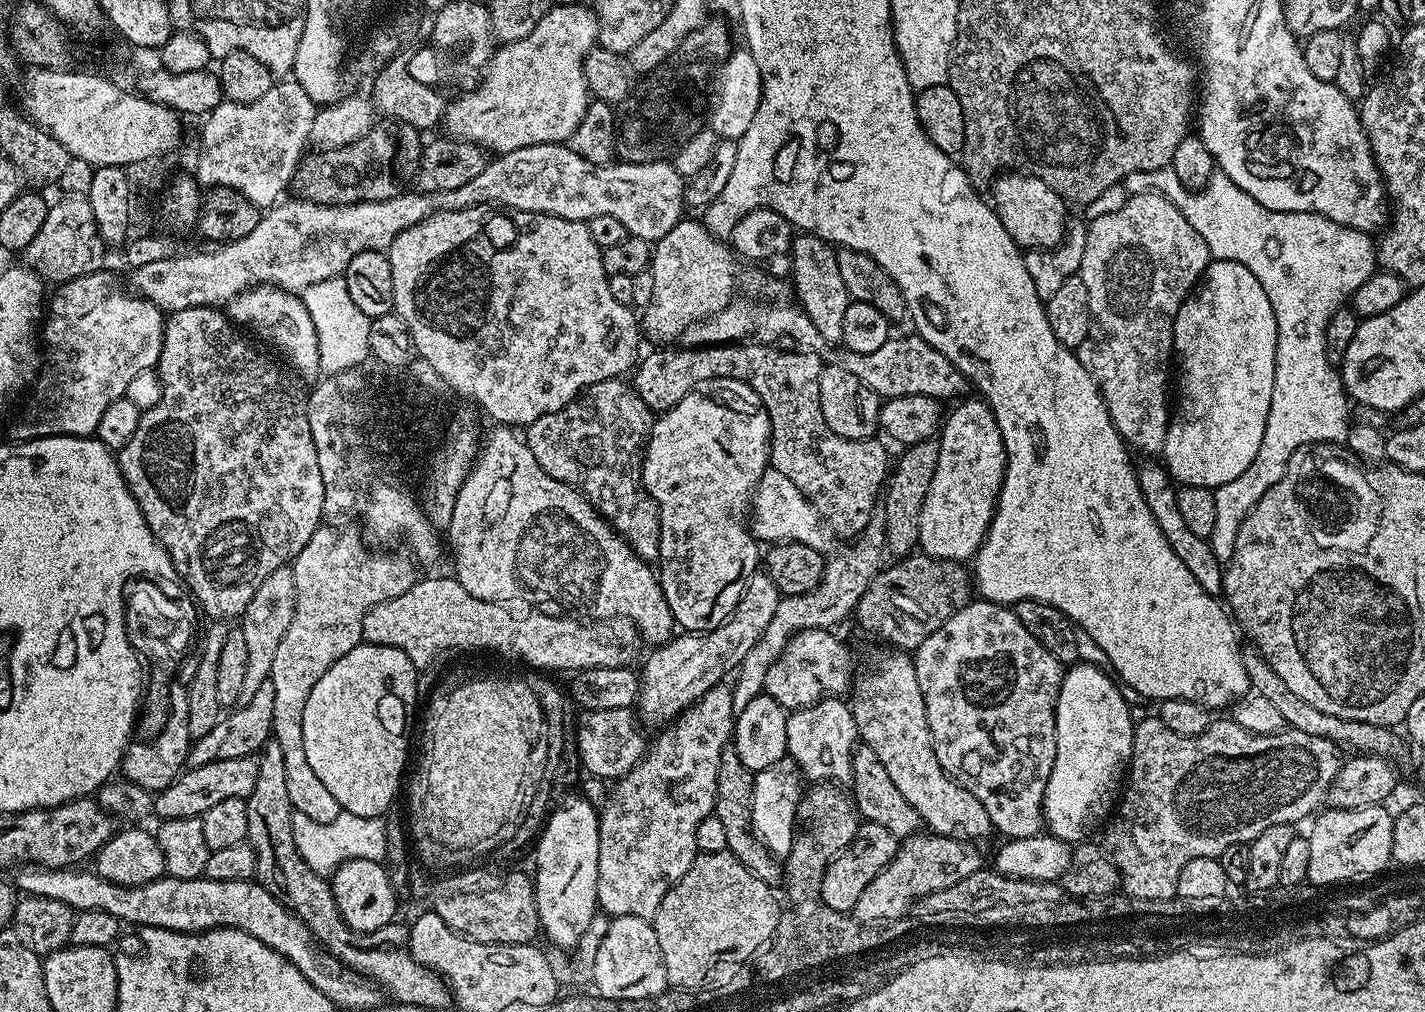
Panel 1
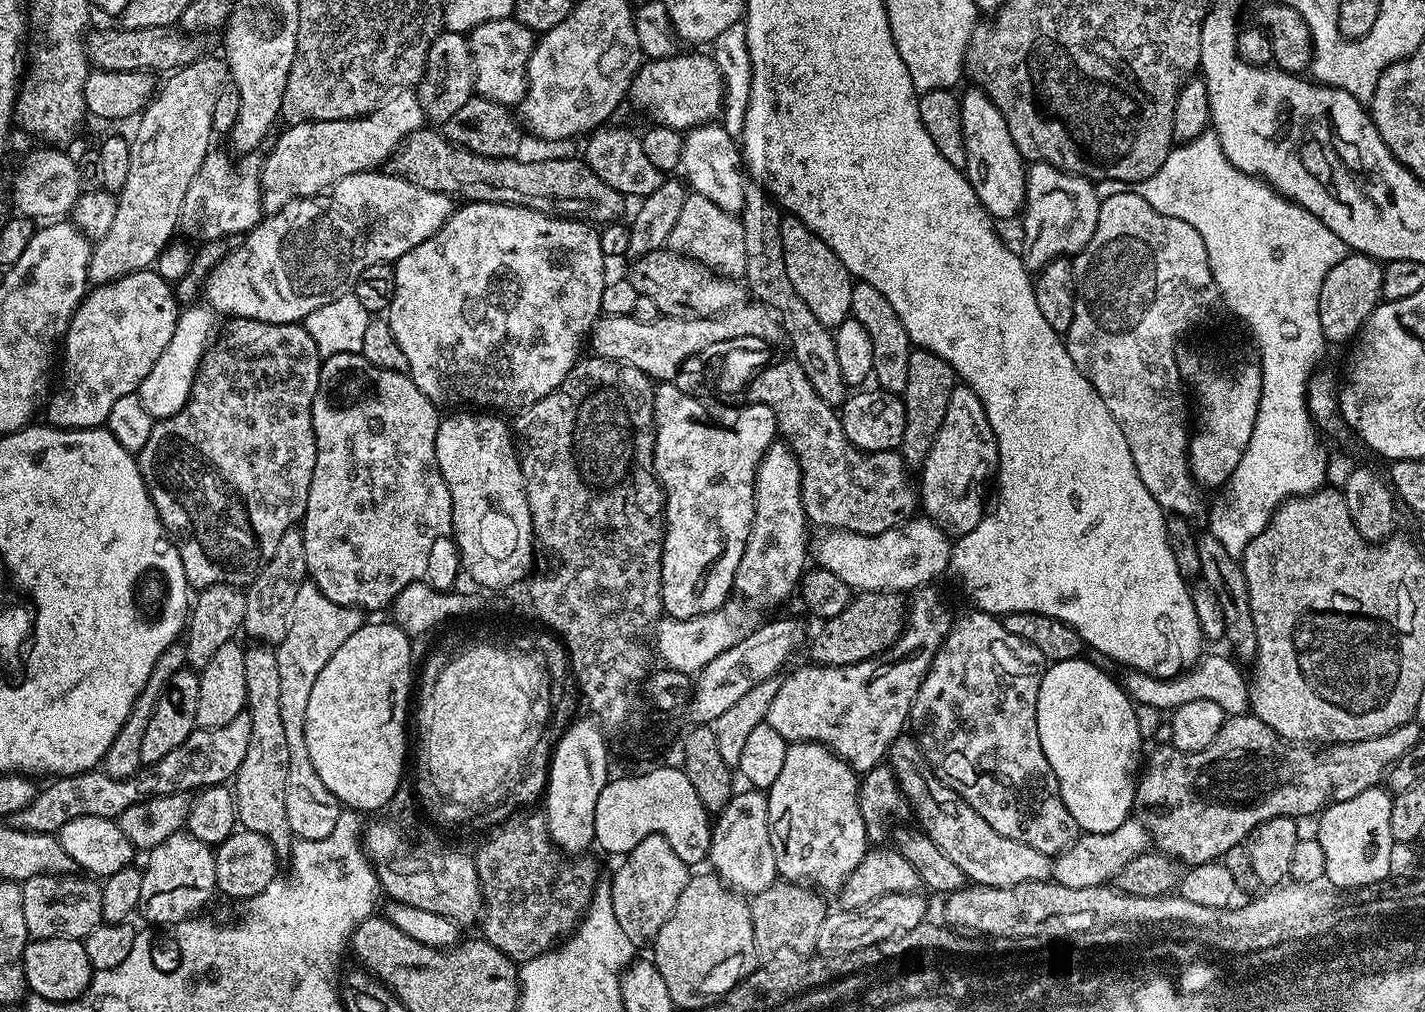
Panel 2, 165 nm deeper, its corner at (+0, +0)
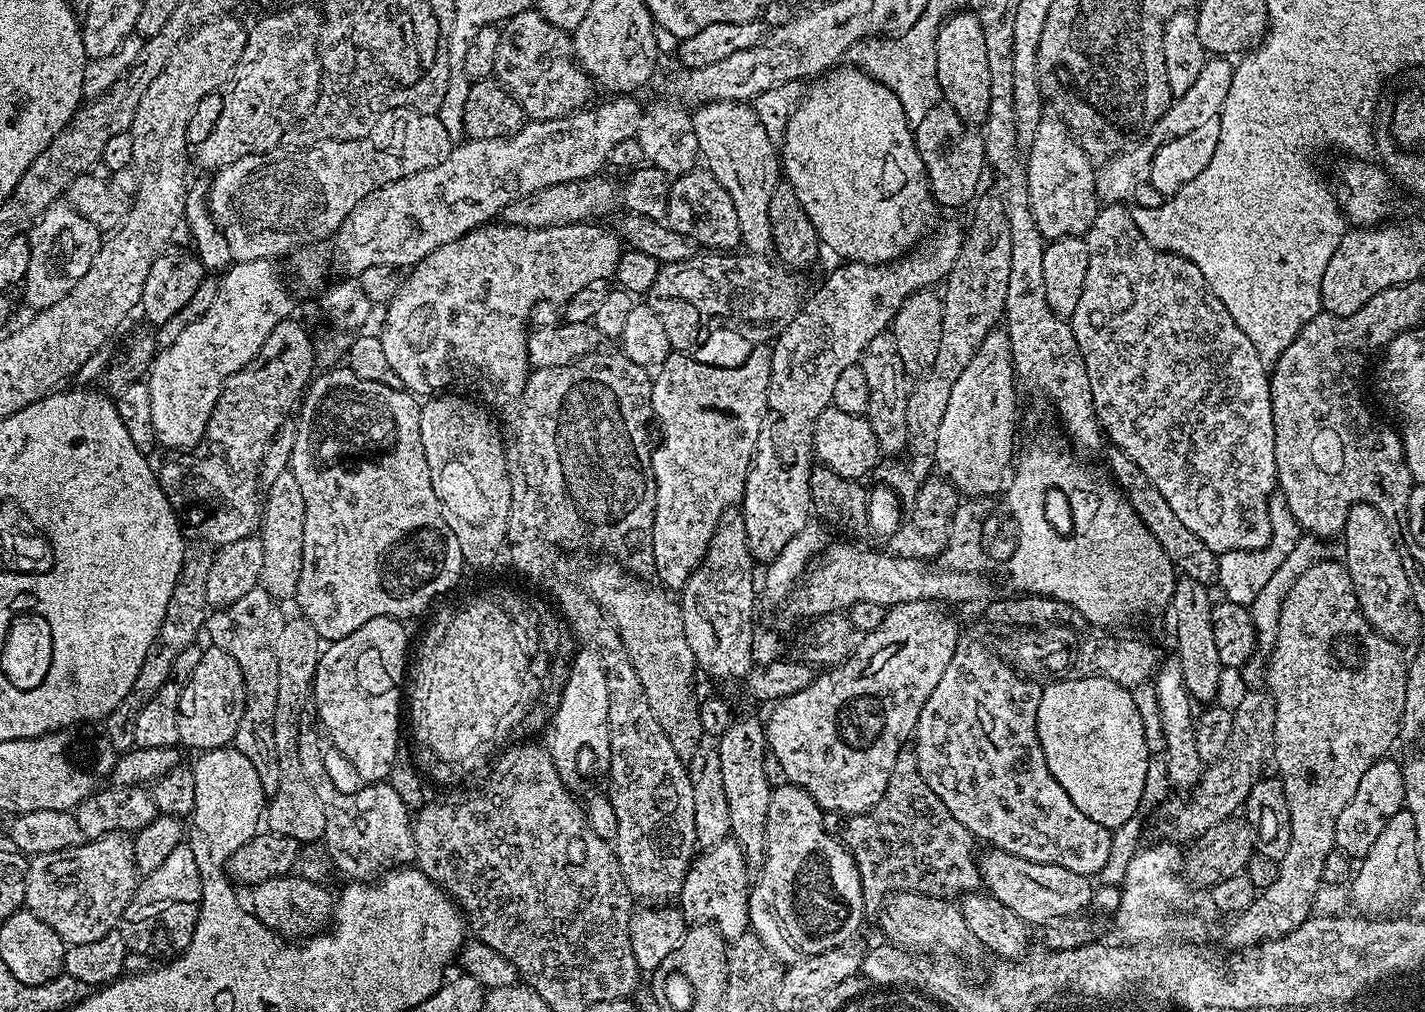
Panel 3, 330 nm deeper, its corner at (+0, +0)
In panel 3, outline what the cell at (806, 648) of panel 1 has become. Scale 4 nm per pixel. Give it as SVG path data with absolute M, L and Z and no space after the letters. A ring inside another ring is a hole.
M914 600L893 604L885 611L882 626L878 626L878 630L873 632L863 633L859 637L856 649L844 663L821 671L810 686L796 694L791 694L790 697L777 700L771 705L772 713L769 714L768 720L766 716L766 744L770 749L770 754L778 758L784 771L785 781L805 788L825 813L844 812L845 817L858 816L862 812L869 812L878 802L878 798L882 798L882 794L886 794L886 786L890 782L890 770L894 770L894 761L898 758L901 750L913 739L916 723L922 714L922 706L926 702L926 698L930 698L930 694L934 694L934 686L938 686L938 681L941 680L942 673L946 671L946 666L950 666L950 658L954 658L957 644L962 640L955 622L940 608L943 607L934 600Z

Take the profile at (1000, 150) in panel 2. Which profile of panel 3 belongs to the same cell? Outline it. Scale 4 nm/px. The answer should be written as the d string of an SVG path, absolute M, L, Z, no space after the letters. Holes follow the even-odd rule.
M971 10L953 12L937 30L936 73L943 103L949 104L967 124L983 125L990 110L990 65L986 59L986 38L982 38L982 26Z

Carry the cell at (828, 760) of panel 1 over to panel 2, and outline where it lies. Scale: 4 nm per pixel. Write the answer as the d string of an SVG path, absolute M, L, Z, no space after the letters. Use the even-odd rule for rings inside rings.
M792 742L786 750L786 759L782 761L782 774L778 774L778 779L766 790L766 795L770 846L774 846L777 877L797 886L811 886L824 894L839 893L850 870L862 862L870 847L866 822L862 822L860 780L856 769L823 744Z

